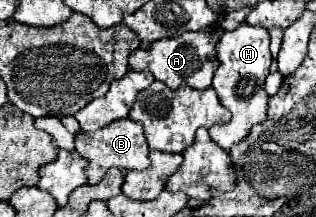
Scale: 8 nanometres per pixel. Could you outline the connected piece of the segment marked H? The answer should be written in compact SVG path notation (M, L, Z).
M241 24L231 32L225 32L217 44L217 58L219 68L213 76L213 88L221 100L221 104L231 112L231 122L225 126L211 126L211 138L225 150L233 144L241 142L249 130L267 118L267 92L263 88L265 78L271 66L271 52L269 52L269 32L265 28L255 28L249 24Z

